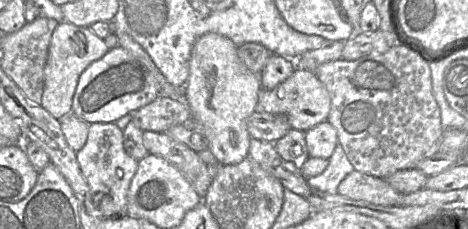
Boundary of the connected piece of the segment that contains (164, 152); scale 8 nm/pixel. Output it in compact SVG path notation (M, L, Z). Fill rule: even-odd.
M144 131L143 144L148 153L162 157L176 167L201 198L206 196L213 178L207 164L195 151L165 132Z

